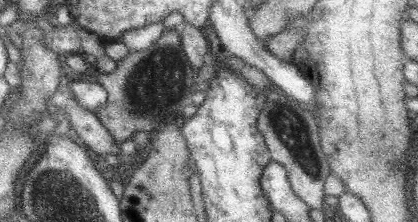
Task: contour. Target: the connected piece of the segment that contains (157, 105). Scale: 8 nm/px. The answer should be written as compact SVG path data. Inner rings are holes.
M164 28L162 35L155 41L153 47L140 51L128 51L126 56L117 61L116 69L110 73L100 73L97 82L106 90L106 103L100 109L94 109L94 114L100 123L108 130L115 141L120 144L130 139L132 133L144 131L149 136L159 127L160 122L173 120L180 112L182 101L192 91L196 79L196 71L184 55L178 33L170 28Z

